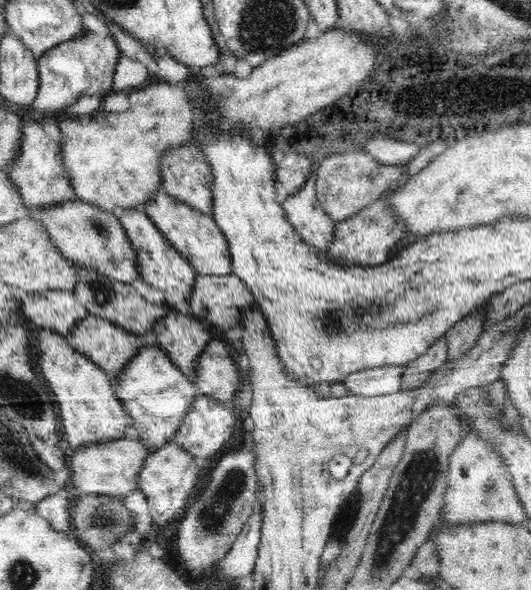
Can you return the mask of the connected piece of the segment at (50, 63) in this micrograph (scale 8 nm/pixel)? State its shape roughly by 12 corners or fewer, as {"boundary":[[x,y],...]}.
{"boundary":[[84,31],[38,60],[34,109],[112,93],[120,48]]}

